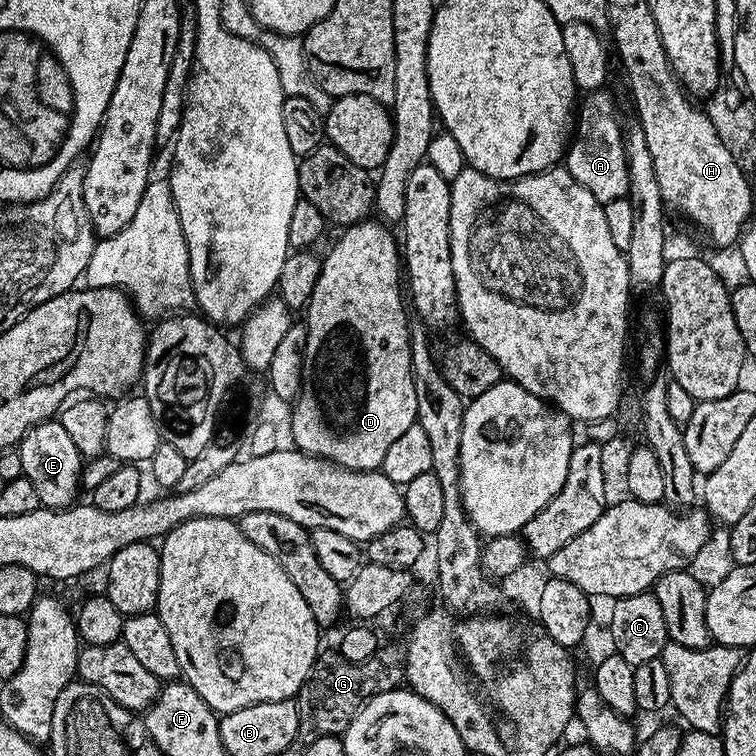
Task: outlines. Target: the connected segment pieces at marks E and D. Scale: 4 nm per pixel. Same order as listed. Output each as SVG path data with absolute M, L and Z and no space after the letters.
M59 419L44 420L41 424L33 426L20 439L18 449L22 460L23 476L30 478L30 482L34 485L41 508L70 508L77 503L76 492L81 491L82 457Z
M376 218L361 220L358 224L347 225L344 232L336 240L336 245L328 252L328 257L323 257L318 274L318 282L314 286L314 294L310 298L306 309L306 323L308 325L308 337L306 338L306 350L304 351L304 381L300 383L300 395L296 397L292 408L292 440L301 452L309 456L318 456L322 460L328 460L332 464L340 464L343 468L350 468L354 472L371 472L379 469L382 458L386 458L386 450L401 434L406 434L412 424L417 423L416 391L412 376L412 342L410 339L410 319L404 313L406 308L406 296L400 293L402 290L402 252L398 247L398 240L392 237L393 229L389 225Z

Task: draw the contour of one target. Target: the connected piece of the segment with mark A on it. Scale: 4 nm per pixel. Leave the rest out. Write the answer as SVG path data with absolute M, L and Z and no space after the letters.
M608 90L587 93L579 101L574 135L566 153L566 167L601 204L609 204L628 195L628 163L624 153L624 128L616 117L616 104Z

